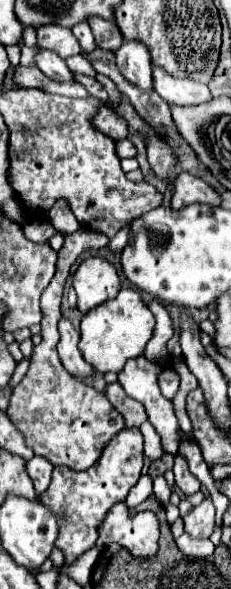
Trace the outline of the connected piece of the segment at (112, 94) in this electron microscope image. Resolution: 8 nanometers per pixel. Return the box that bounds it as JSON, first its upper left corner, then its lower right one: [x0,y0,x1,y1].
[95,73,119,103]

